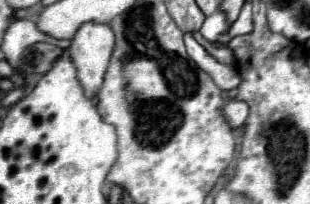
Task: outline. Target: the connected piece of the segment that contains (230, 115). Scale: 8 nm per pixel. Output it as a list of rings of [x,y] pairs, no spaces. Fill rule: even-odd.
[[[228,100],[224,106],[224,118],[232,128],[242,128],[246,124],[246,114],[248,114],[248,104],[238,102],[238,100]]]

